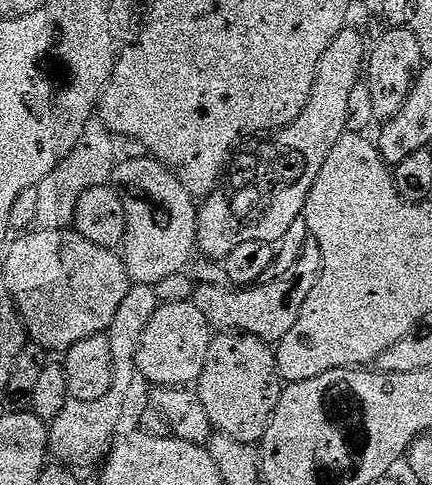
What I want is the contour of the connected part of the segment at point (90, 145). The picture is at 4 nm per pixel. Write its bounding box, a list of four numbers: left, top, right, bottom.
[35,117,116,231]

